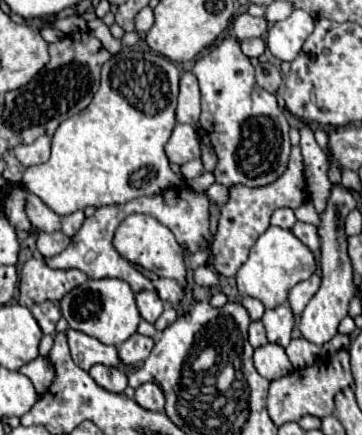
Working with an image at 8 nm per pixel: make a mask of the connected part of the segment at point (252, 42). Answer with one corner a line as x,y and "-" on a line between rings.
249,39
249,41
241,43
241,49
247,57
259,57
265,51
265,43
263,43
263,39

